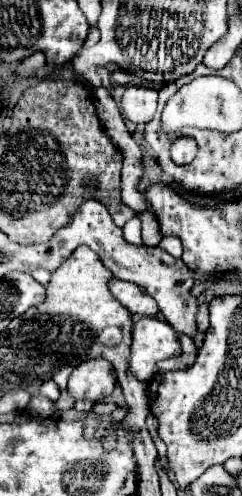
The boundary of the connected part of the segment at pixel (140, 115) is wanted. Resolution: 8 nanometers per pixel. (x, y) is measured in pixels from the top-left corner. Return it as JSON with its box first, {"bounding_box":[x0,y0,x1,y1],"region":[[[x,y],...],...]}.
{"bounding_box":[122,86,158,124],"region":[[[128,86],[122,98],[122,112],[128,120],[136,124],[148,124],[156,114],[158,90],[146,86]]]}

